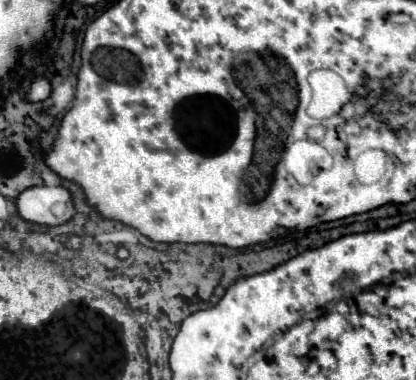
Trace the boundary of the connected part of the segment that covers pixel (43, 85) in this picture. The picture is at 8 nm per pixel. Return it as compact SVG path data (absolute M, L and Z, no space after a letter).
M36 78L34 84L30 86L28 100L30 100L30 102L40 102L40 100L46 100L48 94L50 94L50 84L48 84L48 80L44 80L44 78Z

